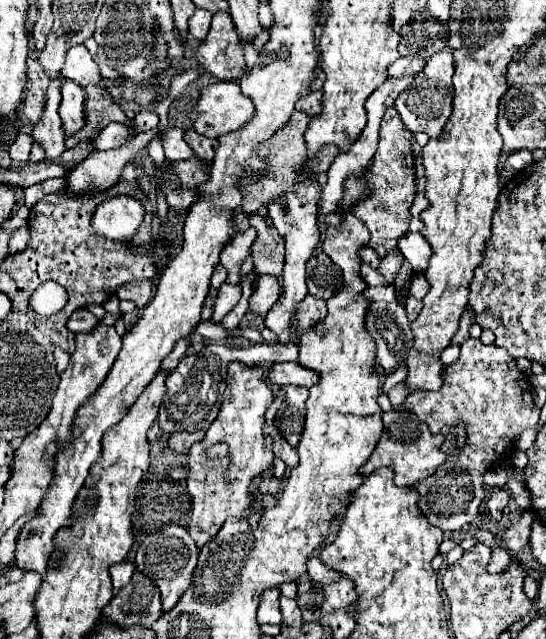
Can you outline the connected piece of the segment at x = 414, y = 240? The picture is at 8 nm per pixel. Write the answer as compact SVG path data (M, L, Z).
M407 232L403 236L403 240L399 240L399 250L403 252L405 260L413 266L413 270L417 274L425 272L425 268L429 264L429 258L431 258L431 246L423 240L423 236L419 232L417 234Z

